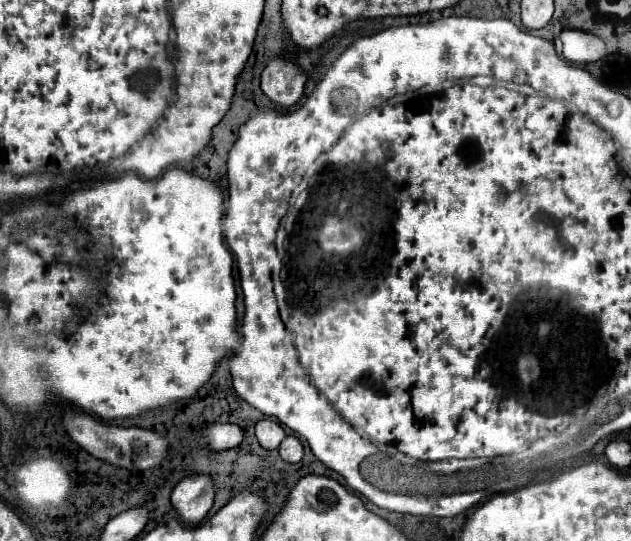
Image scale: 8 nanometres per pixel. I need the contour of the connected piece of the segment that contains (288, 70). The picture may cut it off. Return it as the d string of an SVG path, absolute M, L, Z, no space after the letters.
M274 58L262 72L262 92L282 108L294 108L304 92L306 76L302 70L286 60Z

